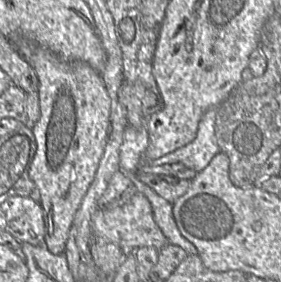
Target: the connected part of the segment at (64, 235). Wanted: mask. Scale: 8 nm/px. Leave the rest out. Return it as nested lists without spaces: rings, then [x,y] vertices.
[[[24,38],[17,39],[16,48],[34,68],[39,81],[40,118],[32,126],[37,148],[32,160],[29,177],[40,192],[45,221],[44,245],[52,254],[65,253],[66,243],[75,214],[92,184],[103,155],[111,126],[111,98],[102,74],[83,61],[66,61],[51,51]]]

